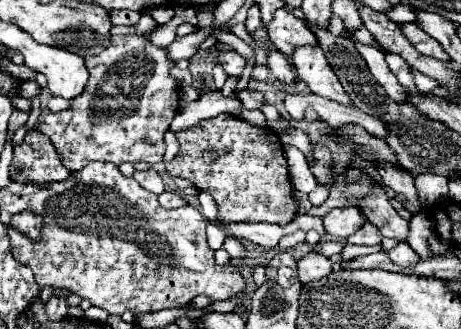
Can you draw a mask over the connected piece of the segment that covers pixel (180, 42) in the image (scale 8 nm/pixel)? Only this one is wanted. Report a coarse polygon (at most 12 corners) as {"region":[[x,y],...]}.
{"region":[[208,30],[178,36],[168,46],[172,62],[192,58]]}

